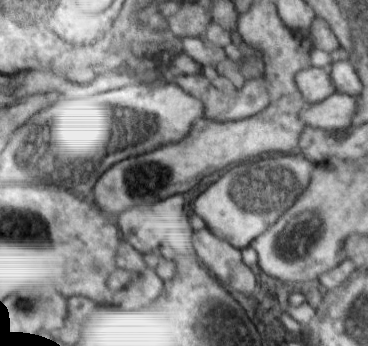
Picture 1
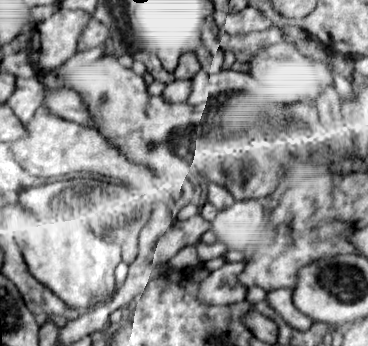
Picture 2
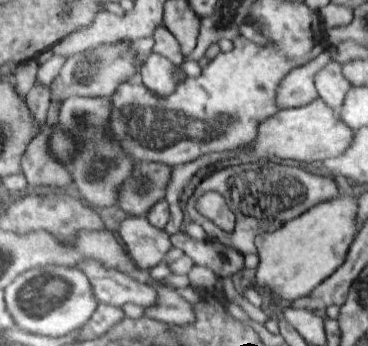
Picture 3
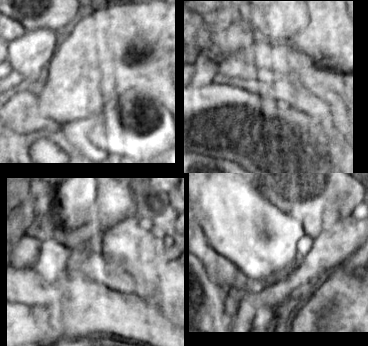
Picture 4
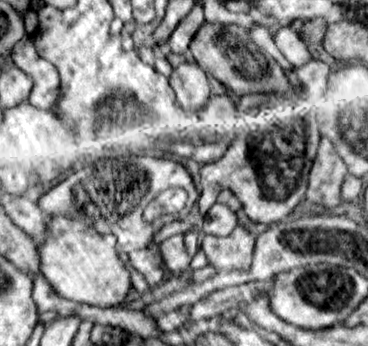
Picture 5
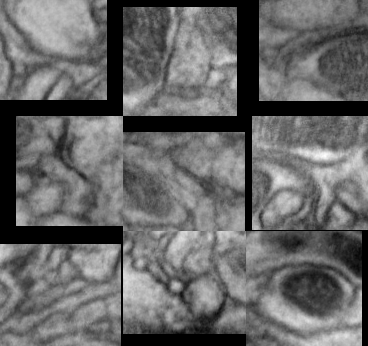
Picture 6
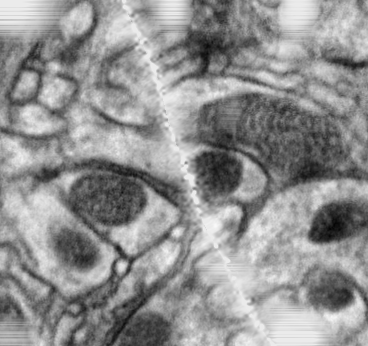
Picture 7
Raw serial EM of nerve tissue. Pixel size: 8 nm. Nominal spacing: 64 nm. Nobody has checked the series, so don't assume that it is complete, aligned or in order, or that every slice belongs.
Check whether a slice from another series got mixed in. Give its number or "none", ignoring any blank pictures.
none

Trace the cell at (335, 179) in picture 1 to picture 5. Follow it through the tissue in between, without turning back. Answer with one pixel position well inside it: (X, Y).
(81, 265)

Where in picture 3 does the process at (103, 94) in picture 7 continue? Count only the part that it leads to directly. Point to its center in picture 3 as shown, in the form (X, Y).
(296, 88)

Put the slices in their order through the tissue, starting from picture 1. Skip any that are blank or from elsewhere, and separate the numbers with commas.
1, 7, 4, 2, 3, 6, 5

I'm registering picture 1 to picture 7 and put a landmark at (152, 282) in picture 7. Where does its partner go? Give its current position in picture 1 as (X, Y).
(219, 273)

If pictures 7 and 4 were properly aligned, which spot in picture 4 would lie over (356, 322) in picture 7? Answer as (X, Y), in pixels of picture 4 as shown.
(167, 147)

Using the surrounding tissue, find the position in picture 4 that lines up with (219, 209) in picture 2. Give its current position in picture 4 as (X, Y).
(11, 41)

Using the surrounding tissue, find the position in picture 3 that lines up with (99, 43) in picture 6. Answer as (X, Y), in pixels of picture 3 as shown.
(252, 289)

